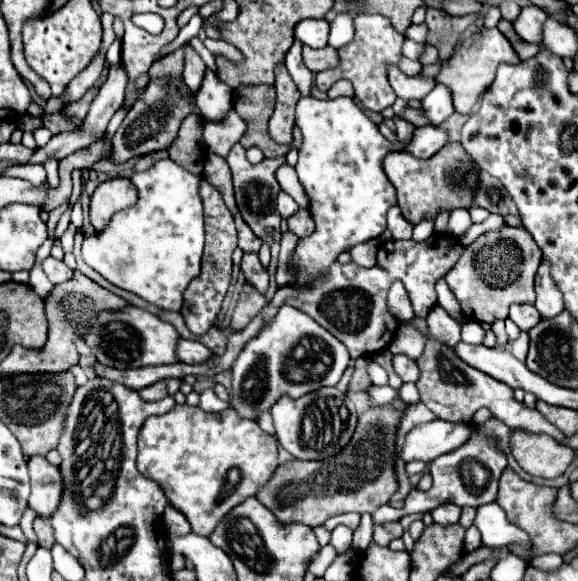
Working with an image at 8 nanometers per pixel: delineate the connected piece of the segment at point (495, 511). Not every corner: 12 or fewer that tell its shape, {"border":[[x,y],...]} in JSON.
{"border":[[492,502],[478,508],[474,526],[488,548],[524,546],[532,560],[532,540],[508,522]]}

